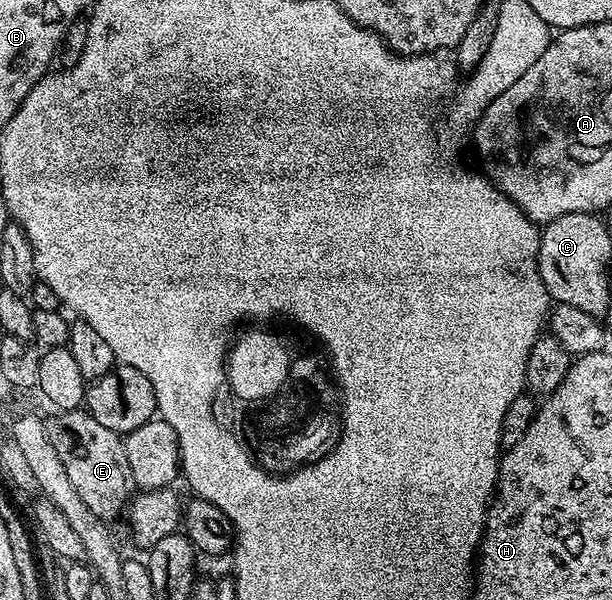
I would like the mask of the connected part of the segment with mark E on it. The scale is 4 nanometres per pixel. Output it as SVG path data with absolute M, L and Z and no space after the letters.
M85 409L63 411L54 416L53 420L48 420L48 433L55 451L63 461L68 480L97 518L112 521L120 511L122 514L126 510L127 500L135 491L122 436L99 425L99 421L95 421L95 417L91 417Z

